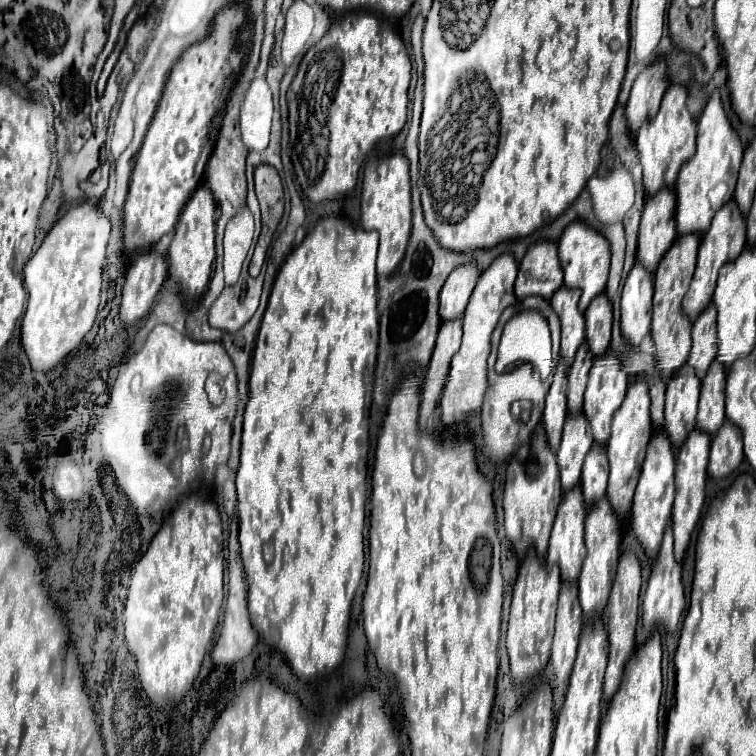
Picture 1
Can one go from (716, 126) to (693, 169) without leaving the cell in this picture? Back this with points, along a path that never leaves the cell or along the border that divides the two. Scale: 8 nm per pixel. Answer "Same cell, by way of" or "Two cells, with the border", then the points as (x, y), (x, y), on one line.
Same cell, by way of (711, 155), (697, 174)

